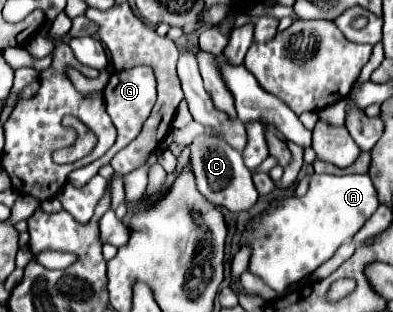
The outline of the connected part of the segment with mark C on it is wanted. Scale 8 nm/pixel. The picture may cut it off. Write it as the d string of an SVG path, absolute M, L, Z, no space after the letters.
M208 133L200 135L190 145L190 159L192 159L198 191L210 203L218 207L226 207L232 213L240 213L240 211L248 211L258 201L258 191L252 181L252 173L242 163L242 155L236 149L232 149L224 139L212 137Z

